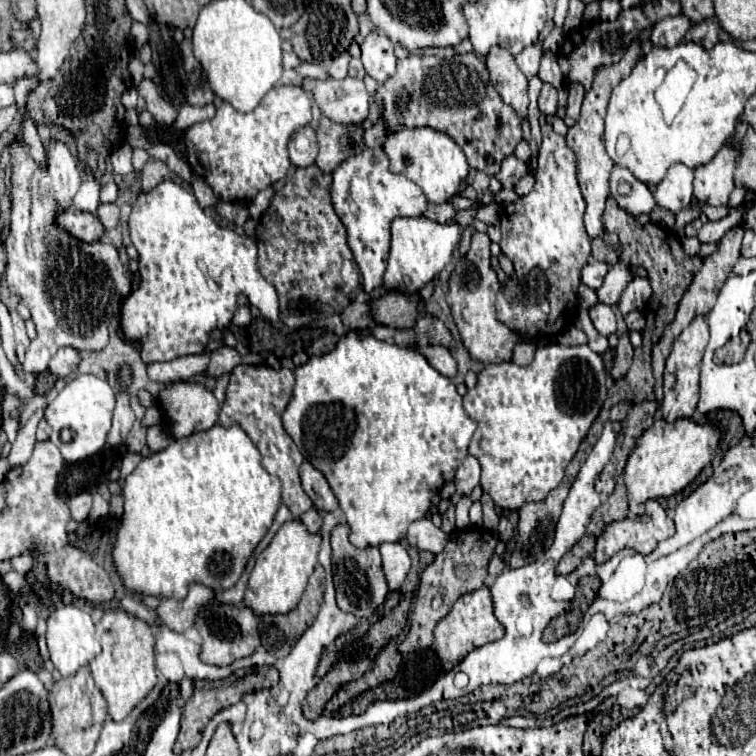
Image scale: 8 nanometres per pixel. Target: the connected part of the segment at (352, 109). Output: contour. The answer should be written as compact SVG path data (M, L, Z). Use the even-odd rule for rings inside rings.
M303 78L303 90L313 92L321 112L339 124L361 124L369 116L369 96L363 80Z

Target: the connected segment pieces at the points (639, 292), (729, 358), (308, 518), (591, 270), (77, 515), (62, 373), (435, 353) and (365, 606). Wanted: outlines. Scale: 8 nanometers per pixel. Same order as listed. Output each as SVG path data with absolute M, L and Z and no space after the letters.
M633 278L625 286L625 290L623 290L617 306L619 306L621 314L625 316L625 314L629 314L633 310L643 310L645 302L649 300L649 296L651 296L651 286L649 286L647 278Z
M736 328L736 334L730 335L726 344L714 353L714 361L717 364L730 365L740 362L746 352L746 347L741 347L740 331Z
M311 508L301 516L301 522L305 522L305 526L309 526L309 530L319 530L323 524L323 516L319 514L317 508Z
M589 262L583 270L581 270L581 282L583 284L587 284L589 288L593 288L593 290L597 290L601 284L603 284L603 278L605 278L605 274L609 272L609 268L611 268L611 264L607 264L607 262Z
M79 492L69 500L69 508L71 508L71 516L77 522L87 520L89 512L91 512L91 492Z
M61 348L49 362L49 370L53 376L57 378L65 378L69 376L73 370L77 370L81 362L81 356L75 348Z
M427 346L427 348L417 348L417 350L423 356L427 356L429 364L437 372L441 372L447 378L455 378L455 374L457 374L457 362L455 362L455 358L451 356L451 352L447 348L443 348L443 346Z
M339 524L331 534L331 546L333 546L333 578L337 588L337 606L341 610L351 612L359 618L367 618L375 612L377 606L383 604L389 588L381 566L381 554L379 548L355 548L349 542L349 526Z

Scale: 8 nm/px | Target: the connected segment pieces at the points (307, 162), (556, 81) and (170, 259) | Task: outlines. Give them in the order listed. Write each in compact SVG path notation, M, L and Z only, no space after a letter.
M305 126L293 134L293 138L289 142L289 158L299 168L311 166L315 162L315 158L317 158L317 136L315 136L315 130L311 126Z
M545 52L543 58L541 58L541 68L539 68L539 78L555 88L561 88L563 86L563 74L561 74L561 68L557 64L557 58L553 52Z
M161 180L151 192L141 192L129 216L129 232L131 242L139 252L141 284L127 298L123 298L119 326L124 339L141 344L141 358L145 364L201 354L209 342L209 334L215 328L227 328L231 324L237 308L235 298L239 292L245 292L249 302L257 306L267 320L275 322L279 318L277 292L257 268L255 240L249 236L239 236L229 228L221 228L199 208L191 190L181 188L173 180Z

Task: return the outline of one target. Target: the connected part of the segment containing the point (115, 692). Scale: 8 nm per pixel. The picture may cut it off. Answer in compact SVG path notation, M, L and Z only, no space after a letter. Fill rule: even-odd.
M107 610L101 622L97 624L99 642L103 646L103 652L87 664L93 684L99 688L103 698L107 700L109 714L115 722L121 722L155 686L155 657L170 657L181 660L175 652L157 648L156 639L153 638L153 628L145 624L143 620L127 614L125 610Z

